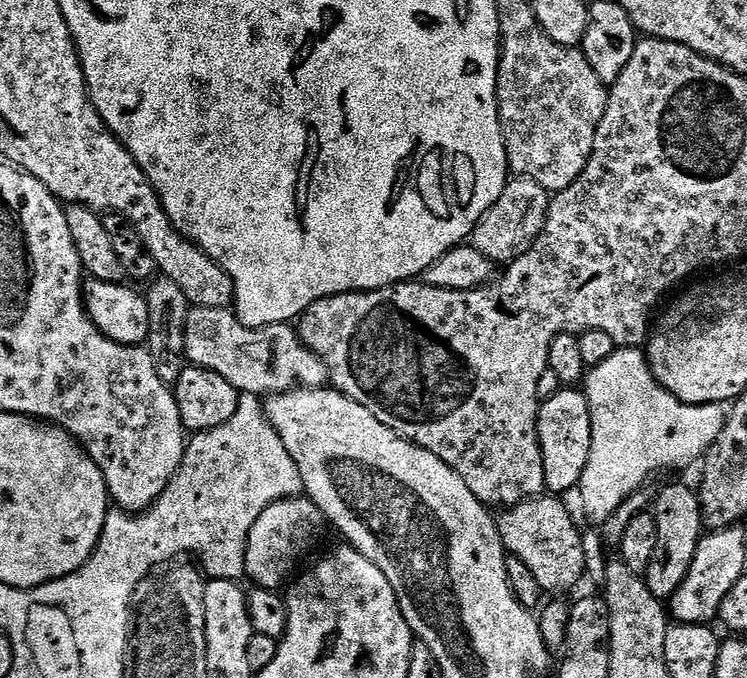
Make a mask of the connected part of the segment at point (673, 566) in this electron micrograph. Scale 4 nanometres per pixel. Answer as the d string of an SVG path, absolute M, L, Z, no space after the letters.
M668 484L654 500L654 515L658 526L658 546L654 552L652 565L646 573L646 583L650 594L662 602L671 601L672 595L688 577L694 554L700 545L702 535L702 513L700 497L684 484Z

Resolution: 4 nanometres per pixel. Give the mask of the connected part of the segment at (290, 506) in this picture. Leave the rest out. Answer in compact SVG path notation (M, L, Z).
M285 498L276 500L254 522L248 535L248 550L244 553L242 568L256 579L255 583L269 590L279 589L284 579L289 579L288 571L296 564L296 559L304 552L308 539L316 532L316 523L322 520L322 513L311 499Z

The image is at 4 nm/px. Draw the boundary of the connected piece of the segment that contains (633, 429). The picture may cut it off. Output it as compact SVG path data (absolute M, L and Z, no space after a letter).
M617 348L600 365L589 367L582 391L588 397L592 437L590 438L590 458L578 485L578 493L584 500L600 504L596 512L601 521L609 520L630 498L630 494L649 483L648 475L659 468L684 468L691 460L705 455L715 444L724 425L726 408L724 404L684 404L670 394L648 366L648 357L640 348Z

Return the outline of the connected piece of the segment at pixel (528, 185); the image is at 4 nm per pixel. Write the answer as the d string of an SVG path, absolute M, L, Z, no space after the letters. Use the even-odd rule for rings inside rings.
M523 178L509 179L500 197L477 222L470 237L471 247L478 249L487 260L500 266L518 259L538 238L548 217L549 199L550 193L538 186L538 182Z

